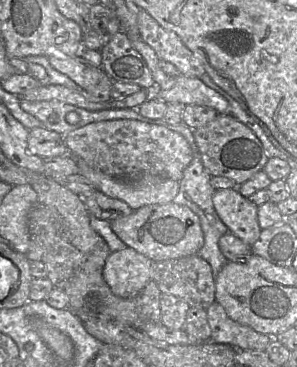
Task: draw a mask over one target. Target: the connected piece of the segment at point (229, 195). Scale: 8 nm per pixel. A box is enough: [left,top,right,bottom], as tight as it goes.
[212,188,259,247]

